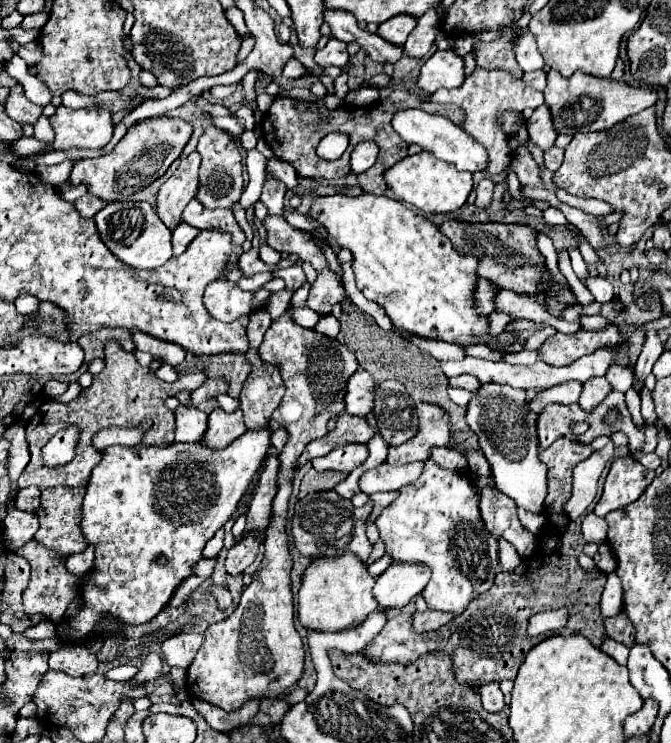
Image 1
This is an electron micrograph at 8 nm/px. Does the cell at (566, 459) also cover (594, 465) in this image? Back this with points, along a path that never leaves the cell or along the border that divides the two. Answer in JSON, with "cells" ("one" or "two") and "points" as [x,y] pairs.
{"cells":"two","points":[[567,516],[567,513],[564,511],[564,505],[570,500],[572,494],[574,469],[578,463],[588,459],[595,451]]}

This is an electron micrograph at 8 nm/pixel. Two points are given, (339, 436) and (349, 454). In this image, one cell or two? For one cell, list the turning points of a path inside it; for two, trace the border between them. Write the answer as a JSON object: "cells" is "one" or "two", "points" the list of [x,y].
{"cells":"two","points":[[312,462],[315,458],[323,457],[324,455],[331,453],[334,449],[337,449],[338,447],[343,447],[344,445],[367,444]]}

